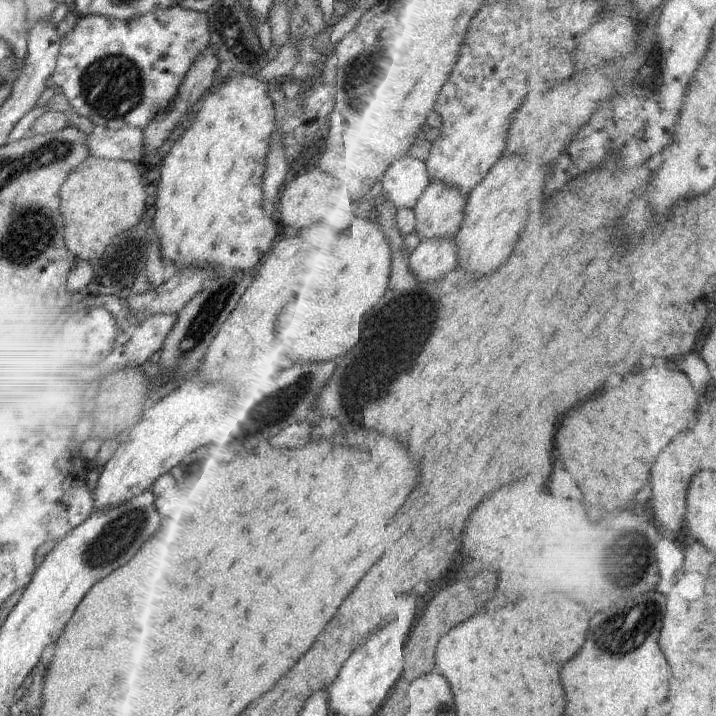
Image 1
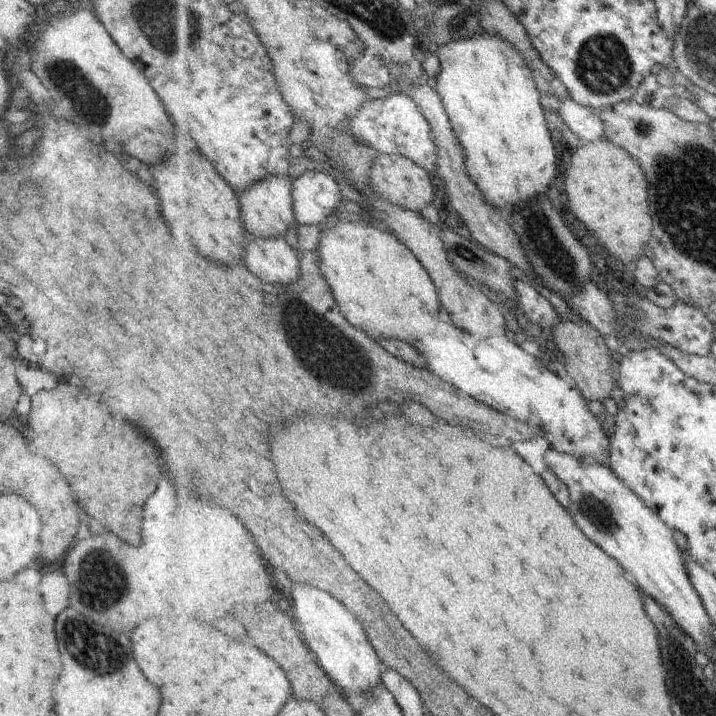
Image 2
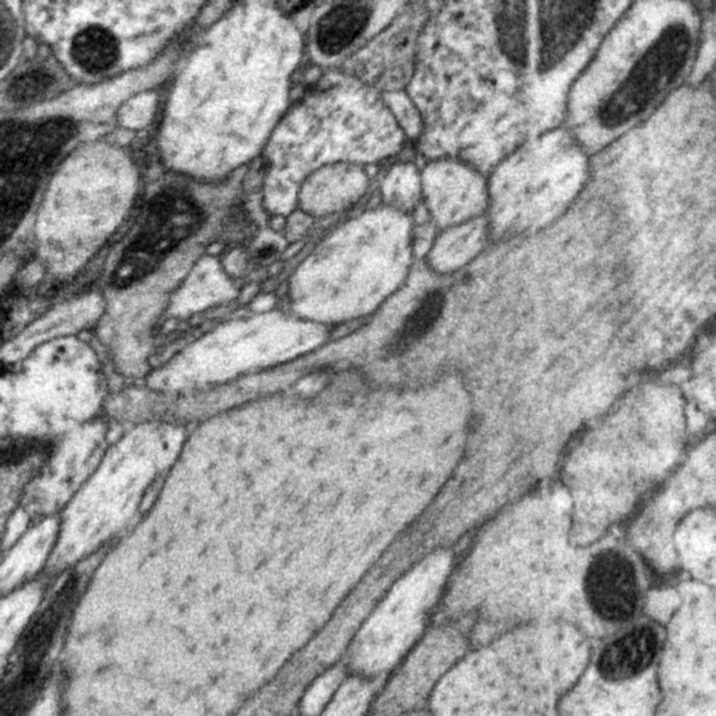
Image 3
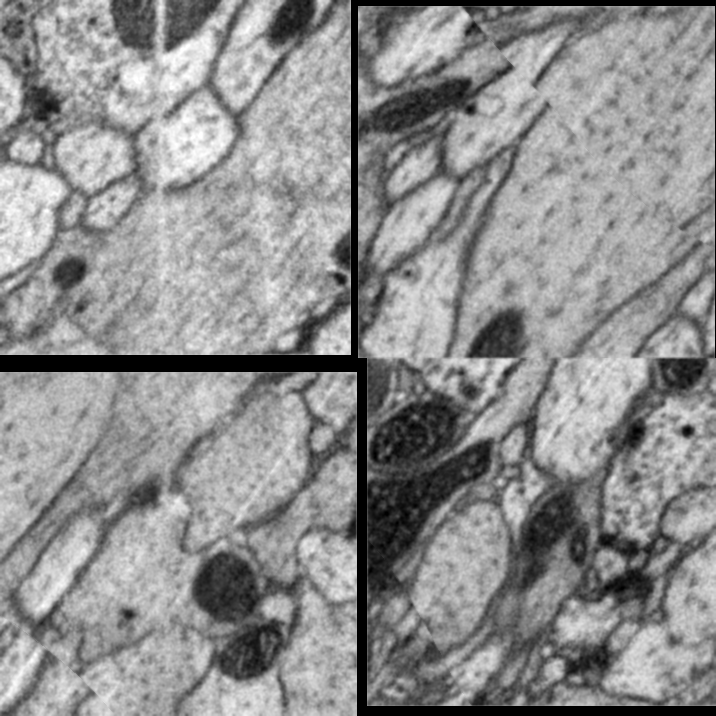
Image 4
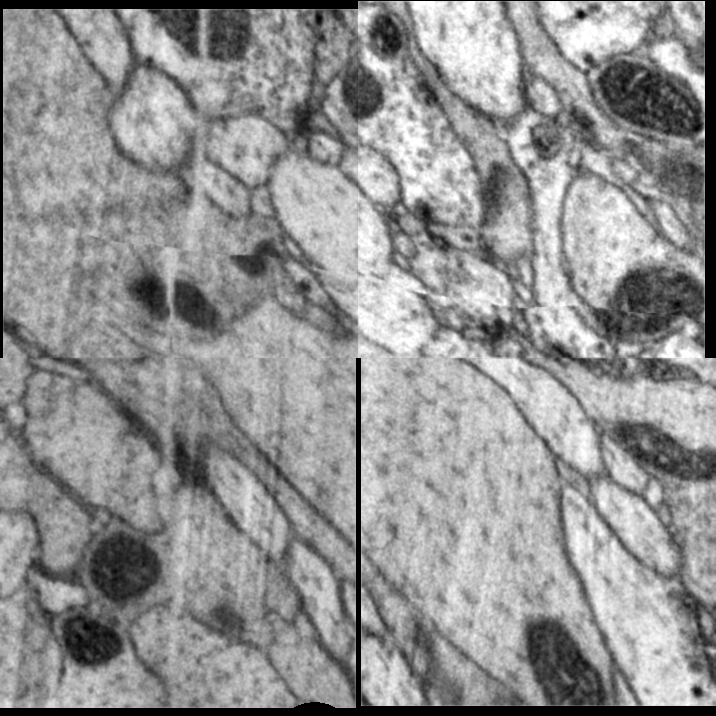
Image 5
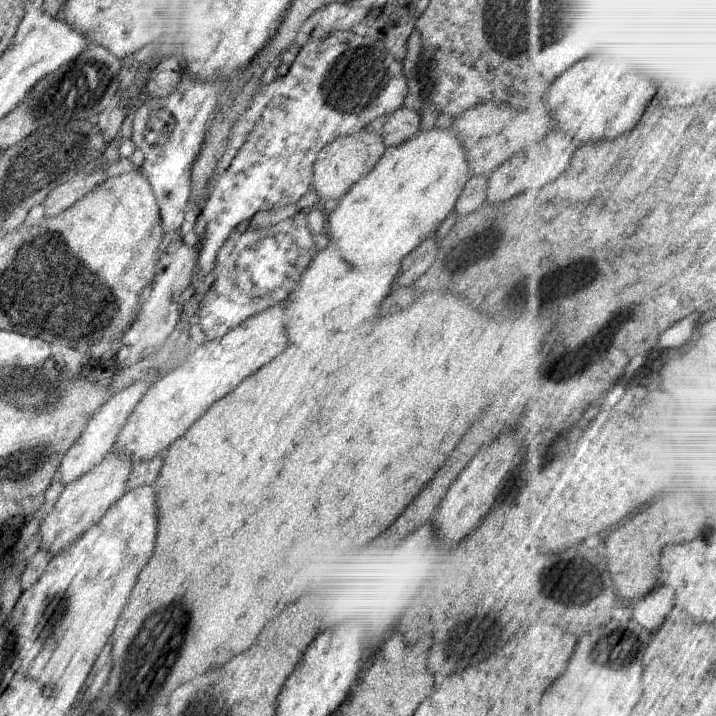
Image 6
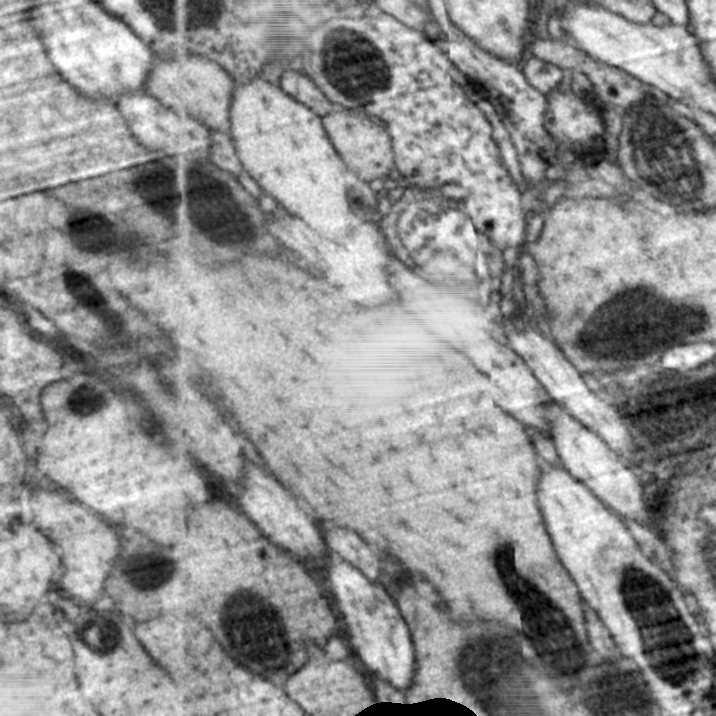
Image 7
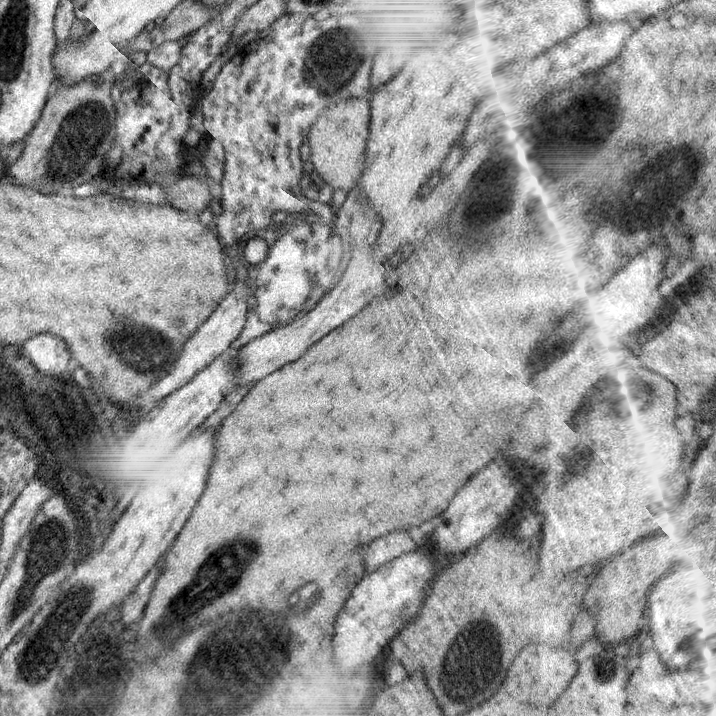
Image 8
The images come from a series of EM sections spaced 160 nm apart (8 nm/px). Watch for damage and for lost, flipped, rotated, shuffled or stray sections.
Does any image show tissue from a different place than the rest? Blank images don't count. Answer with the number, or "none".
none

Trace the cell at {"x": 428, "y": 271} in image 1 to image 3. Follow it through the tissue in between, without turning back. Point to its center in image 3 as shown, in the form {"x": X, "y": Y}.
{"x": 453, "y": 248}

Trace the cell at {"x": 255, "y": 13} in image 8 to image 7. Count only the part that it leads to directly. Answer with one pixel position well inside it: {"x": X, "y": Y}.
{"x": 404, "y": 11}

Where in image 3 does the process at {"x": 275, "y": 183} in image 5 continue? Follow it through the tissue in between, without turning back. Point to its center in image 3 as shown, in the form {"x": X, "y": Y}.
{"x": 356, "y": 267}

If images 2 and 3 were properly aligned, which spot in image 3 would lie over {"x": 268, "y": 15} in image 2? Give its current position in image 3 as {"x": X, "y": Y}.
{"x": 447, "y": 14}

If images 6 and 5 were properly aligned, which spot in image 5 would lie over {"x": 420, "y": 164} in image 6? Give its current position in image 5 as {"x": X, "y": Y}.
{"x": 303, "y": 167}

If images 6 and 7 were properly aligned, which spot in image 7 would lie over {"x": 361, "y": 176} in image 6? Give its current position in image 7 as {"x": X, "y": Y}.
{"x": 353, "y": 163}

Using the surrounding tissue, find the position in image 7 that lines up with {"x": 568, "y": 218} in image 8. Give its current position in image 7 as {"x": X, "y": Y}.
{"x": 125, "y": 240}

